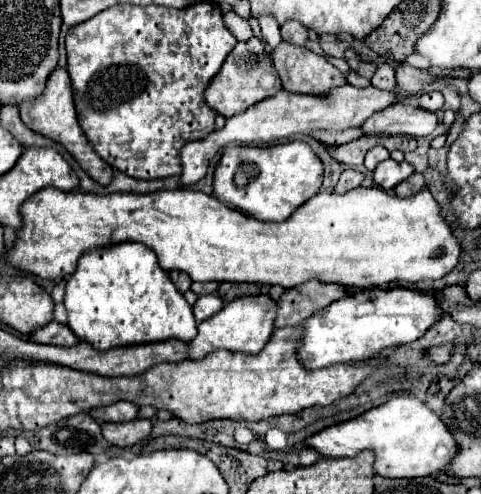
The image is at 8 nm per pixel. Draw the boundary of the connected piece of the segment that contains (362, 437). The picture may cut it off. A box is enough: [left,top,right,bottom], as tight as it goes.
[307,396,459,478]

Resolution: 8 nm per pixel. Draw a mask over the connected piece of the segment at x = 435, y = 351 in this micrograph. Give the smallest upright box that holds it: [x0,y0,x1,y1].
[427,344,451,364]

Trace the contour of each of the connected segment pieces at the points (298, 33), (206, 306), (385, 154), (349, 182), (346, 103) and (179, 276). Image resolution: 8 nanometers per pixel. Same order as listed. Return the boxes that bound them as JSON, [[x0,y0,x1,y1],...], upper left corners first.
[[281,22,309,46],[193,294,223,322],[365,146,389,170],[335,170,365,192],[179,66,433,186],[169,270,191,294]]

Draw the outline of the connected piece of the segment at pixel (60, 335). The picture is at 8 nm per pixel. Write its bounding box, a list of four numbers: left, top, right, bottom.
[29,322,79,346]

